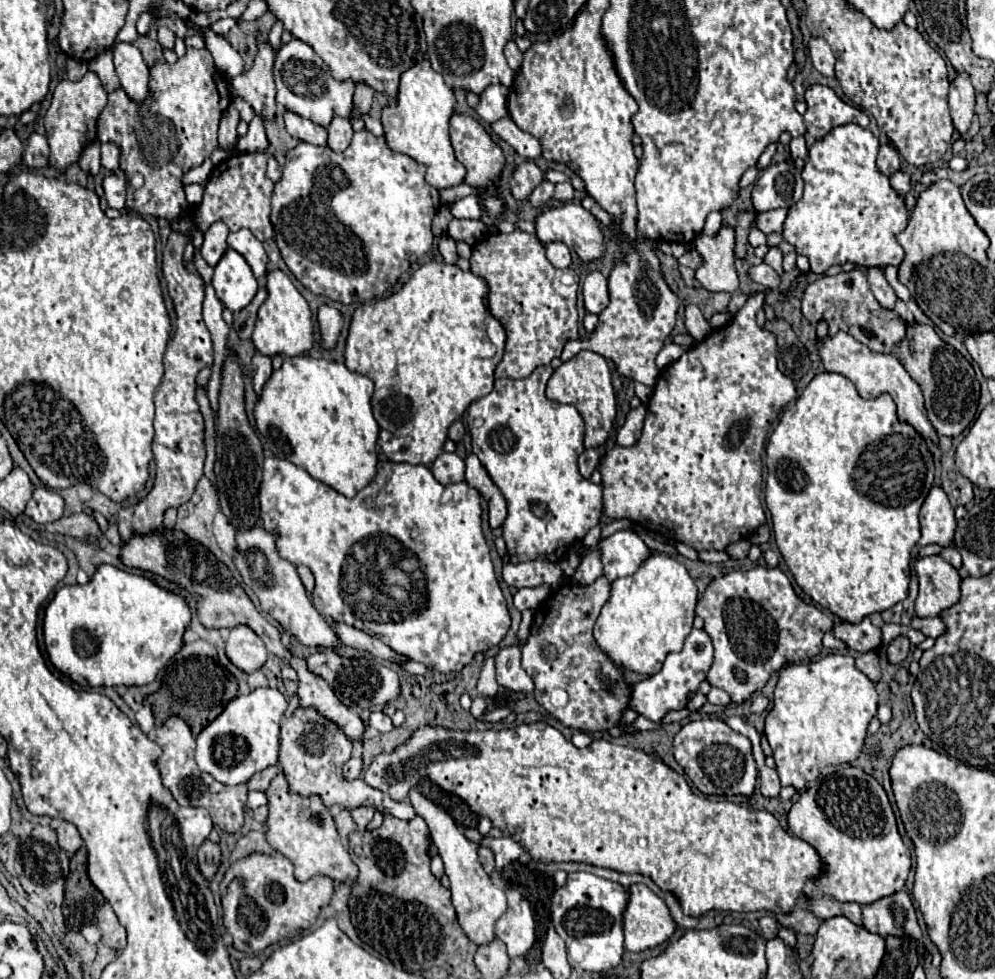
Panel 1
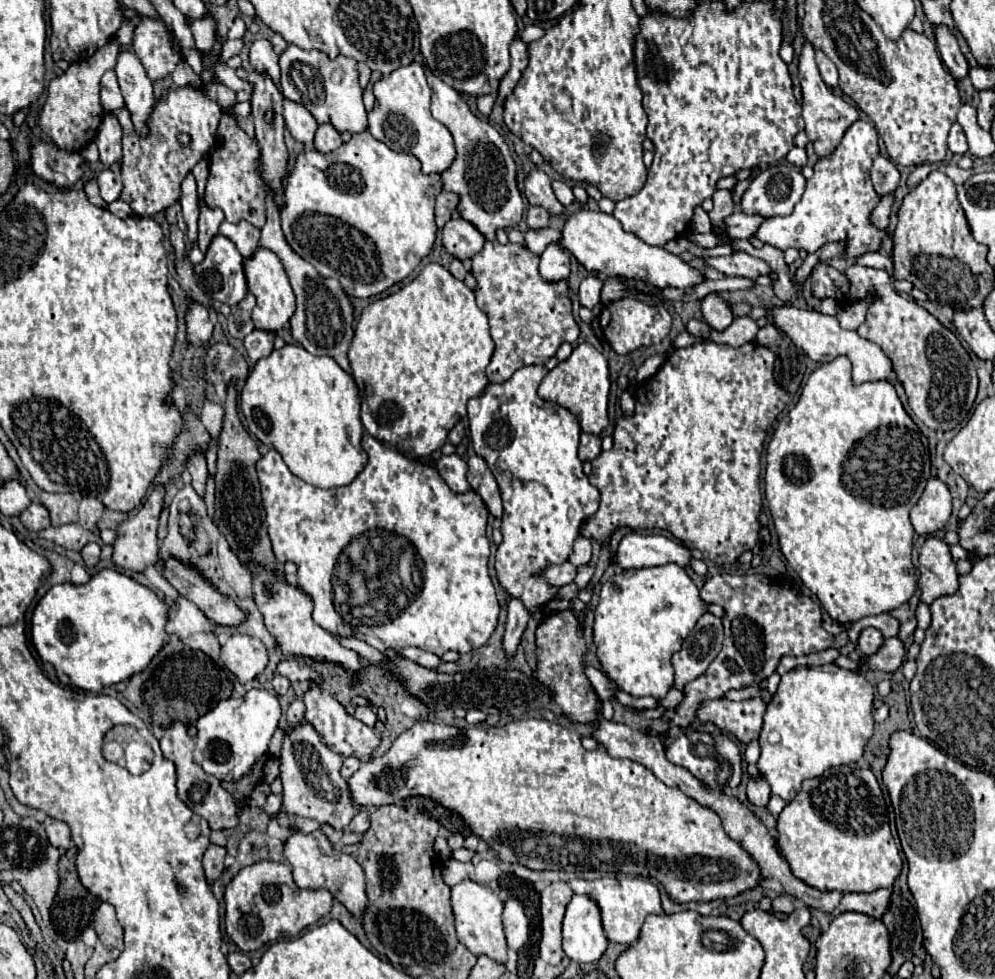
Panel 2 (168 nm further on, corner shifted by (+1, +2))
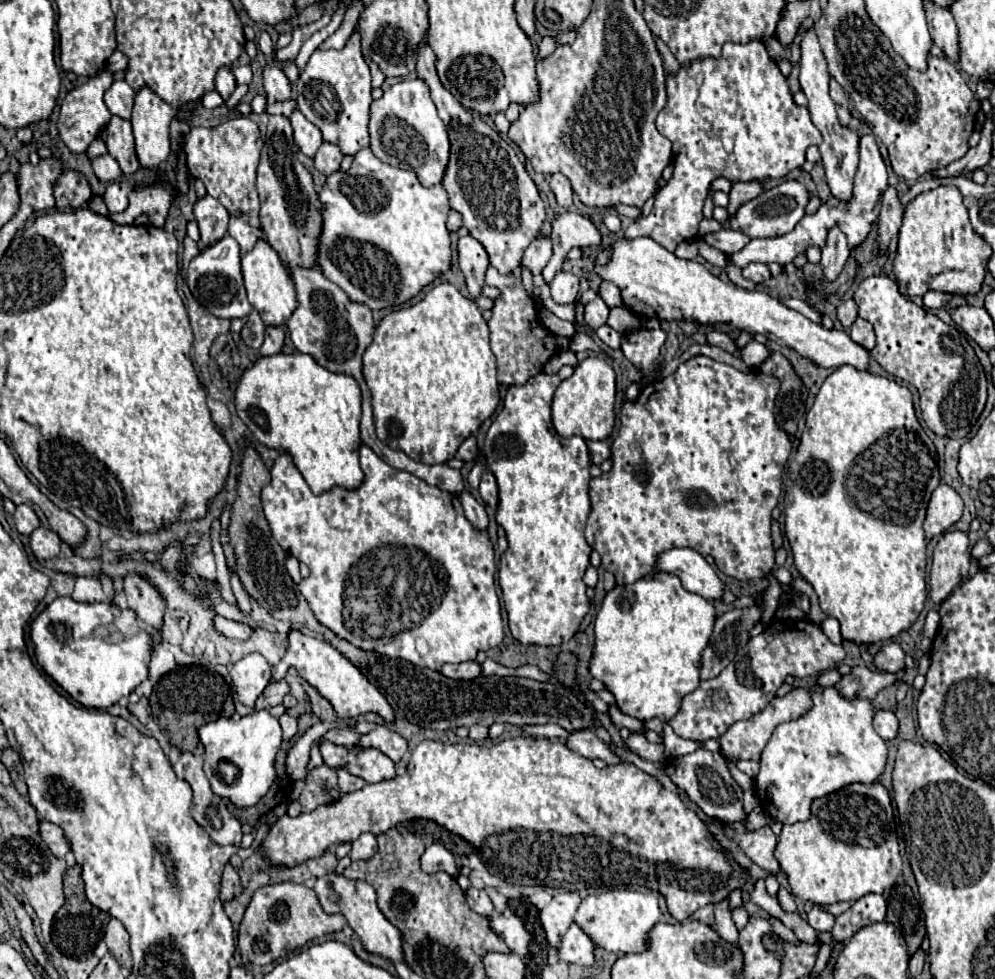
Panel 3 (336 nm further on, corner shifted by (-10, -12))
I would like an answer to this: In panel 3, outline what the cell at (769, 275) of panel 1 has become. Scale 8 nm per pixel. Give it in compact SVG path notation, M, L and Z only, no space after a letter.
M750 263L742 269L742 275L754 283L764 283L770 279L770 271L768 271L768 265L764 263Z

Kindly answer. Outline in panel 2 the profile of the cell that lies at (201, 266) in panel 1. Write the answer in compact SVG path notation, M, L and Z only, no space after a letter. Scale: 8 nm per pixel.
M189 173L189 177L185 177L185 181L181 183L181 207L183 207L183 217L185 217L185 223L189 227L187 231L187 237L189 237L189 243L197 243L197 217L199 217L199 197L197 197L197 191L195 191L195 177Z

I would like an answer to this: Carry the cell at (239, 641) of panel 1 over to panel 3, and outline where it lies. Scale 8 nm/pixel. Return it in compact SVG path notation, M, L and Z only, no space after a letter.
M260 653L246 655L230 667L230 677L236 687L238 699L246 707L252 707L260 693L266 689L266 685L270 683L270 673L272 667Z

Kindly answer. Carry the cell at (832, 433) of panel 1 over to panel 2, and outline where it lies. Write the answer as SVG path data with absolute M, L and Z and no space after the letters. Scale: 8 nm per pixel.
M837 357L831 363L821 365L811 373L807 379L801 397L797 405L787 413L783 421L779 421L769 447L767 447L767 471L765 471L765 499L775 523L775 531L779 535L781 553L785 555L789 567L799 575L803 585L817 595L823 609L831 615L831 619L839 623L855 623L861 617L887 613L891 609L897 609L899 605L907 603L911 595L917 589L915 581L915 569L911 563L911 549L913 549L913 527L909 521L911 507L919 501L925 483L929 479L929 451L925 443L921 441L919 427L911 421L907 411L903 409L895 387L889 381L877 381L877 383L865 383L865 385L853 385L851 383L851 363L847 357Z

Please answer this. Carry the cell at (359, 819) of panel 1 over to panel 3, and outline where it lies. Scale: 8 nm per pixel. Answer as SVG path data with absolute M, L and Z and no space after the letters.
M364 833L352 843L350 859L352 861L366 861L366 859L374 857L374 853L376 853L376 835Z

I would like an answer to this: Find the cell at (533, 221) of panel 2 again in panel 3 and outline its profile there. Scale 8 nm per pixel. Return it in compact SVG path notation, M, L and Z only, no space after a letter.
M542 237L524 251L520 267L526 267L532 271L532 275L538 275L550 257L552 257L552 241L550 237Z

